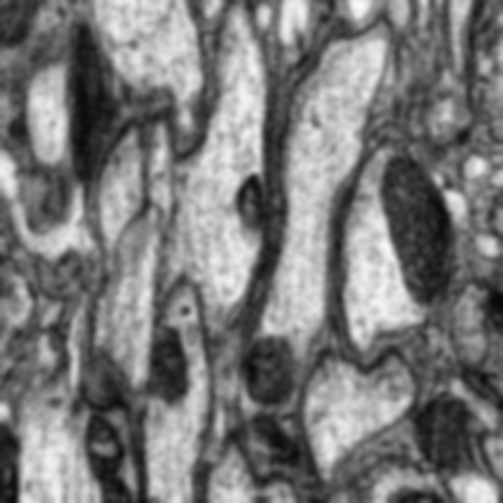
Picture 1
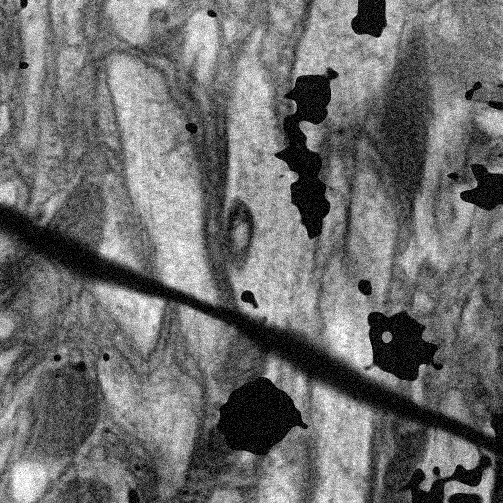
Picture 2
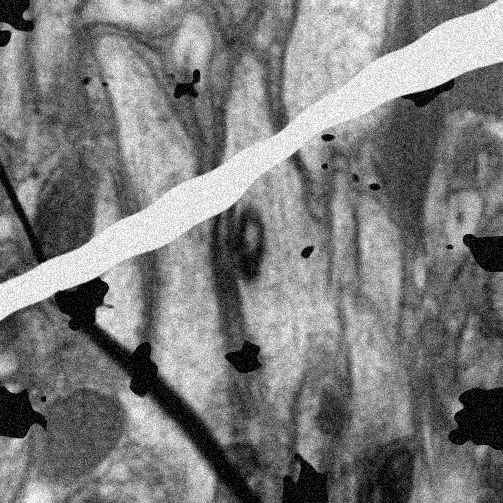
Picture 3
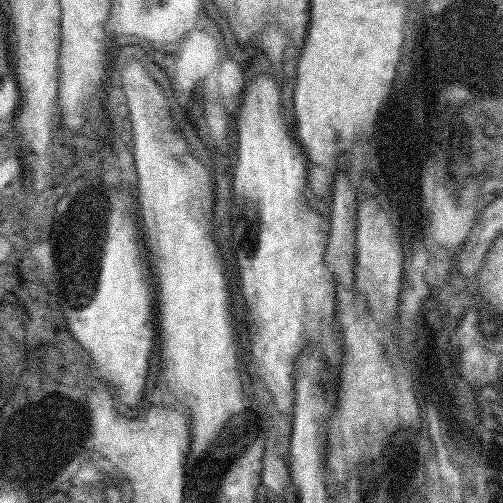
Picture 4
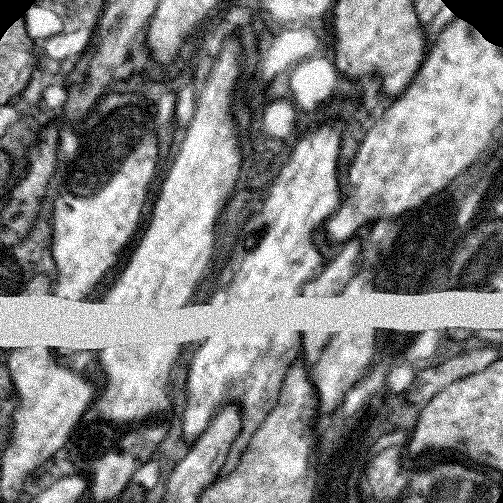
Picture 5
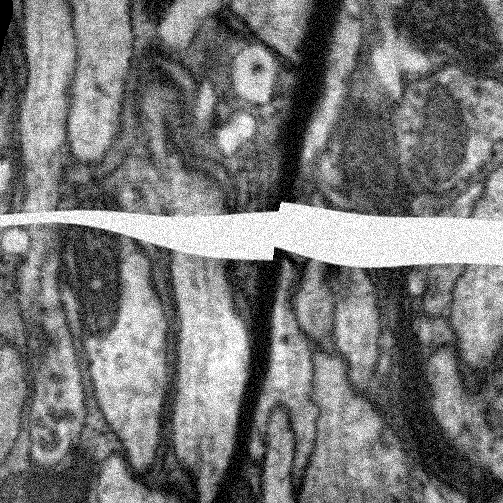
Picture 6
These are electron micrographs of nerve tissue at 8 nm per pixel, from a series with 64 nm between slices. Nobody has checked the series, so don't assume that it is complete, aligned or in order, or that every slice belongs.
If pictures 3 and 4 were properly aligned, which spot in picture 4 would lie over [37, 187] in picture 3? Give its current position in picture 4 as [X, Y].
[55, 198]

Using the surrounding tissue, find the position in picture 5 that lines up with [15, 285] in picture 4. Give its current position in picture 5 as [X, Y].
[31, 142]

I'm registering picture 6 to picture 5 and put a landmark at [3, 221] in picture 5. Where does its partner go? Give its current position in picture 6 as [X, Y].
[49, 412]

